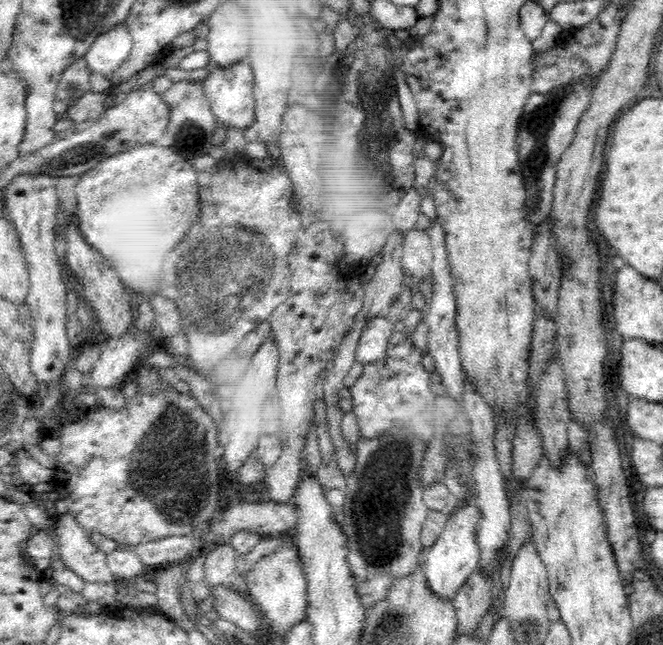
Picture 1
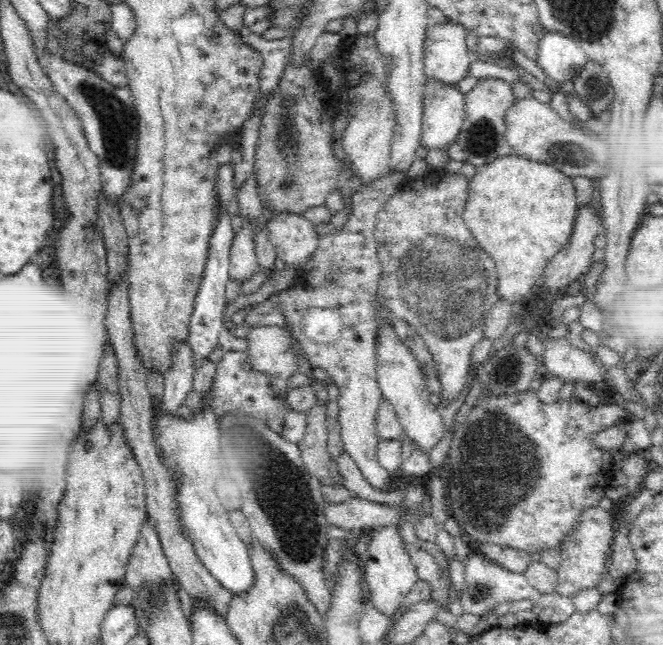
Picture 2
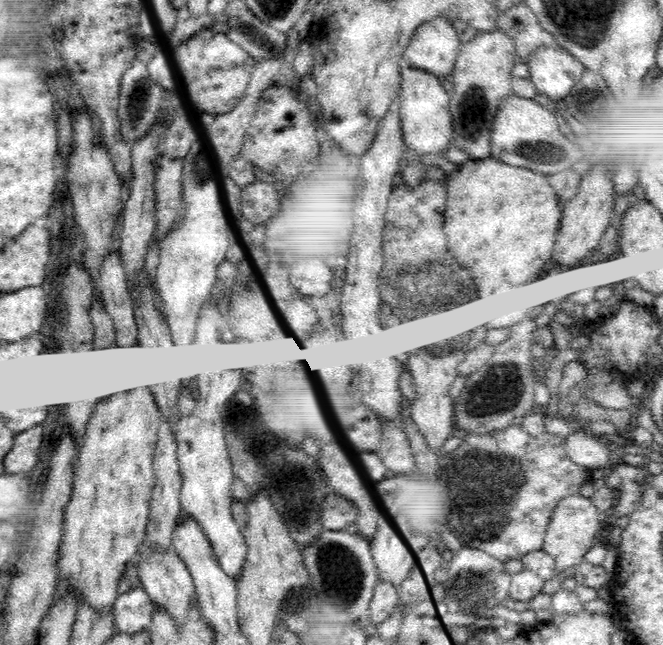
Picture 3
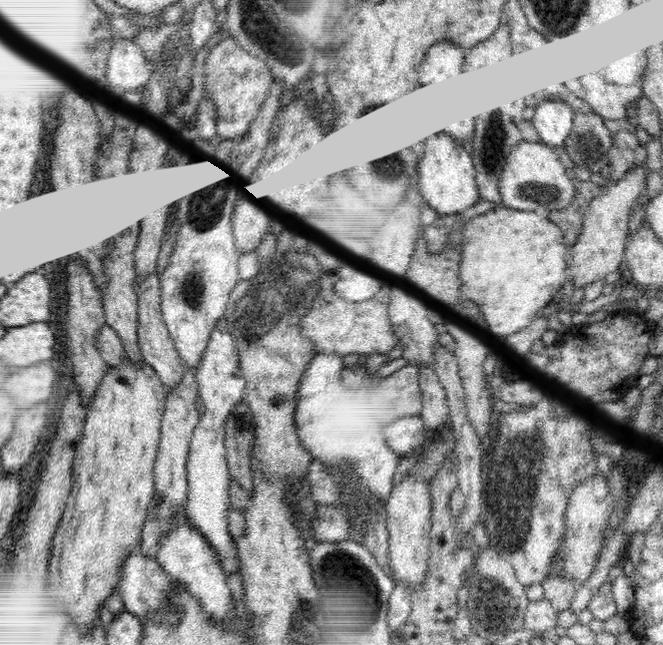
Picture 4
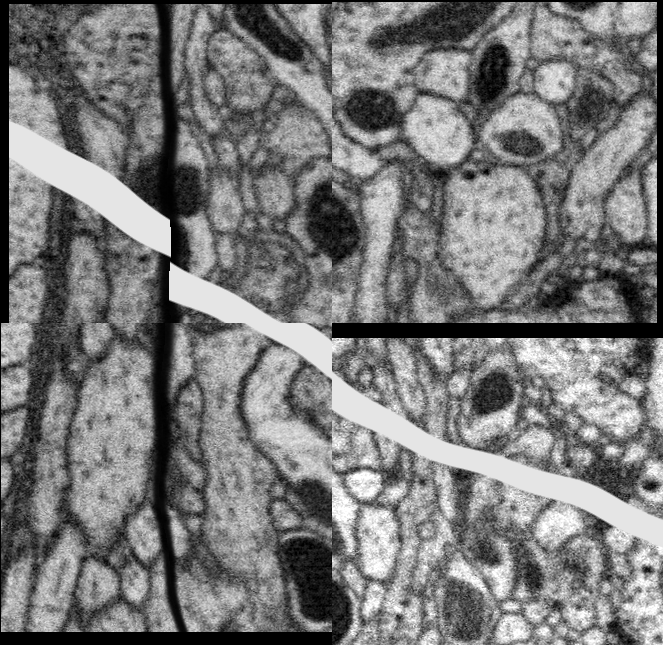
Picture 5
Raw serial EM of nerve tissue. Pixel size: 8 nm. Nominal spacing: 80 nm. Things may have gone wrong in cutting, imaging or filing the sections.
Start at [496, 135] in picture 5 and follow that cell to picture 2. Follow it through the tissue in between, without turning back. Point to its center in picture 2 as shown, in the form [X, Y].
[532, 128]

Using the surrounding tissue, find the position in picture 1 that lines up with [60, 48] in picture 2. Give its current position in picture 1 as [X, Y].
[591, 53]

